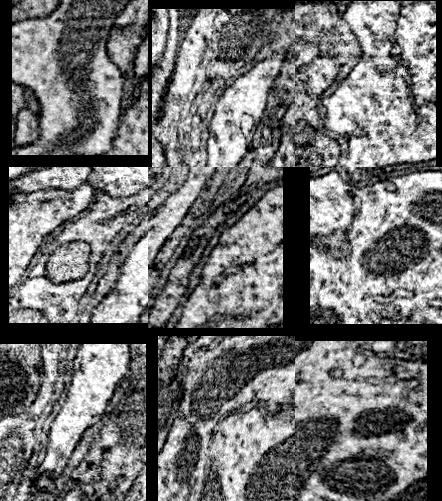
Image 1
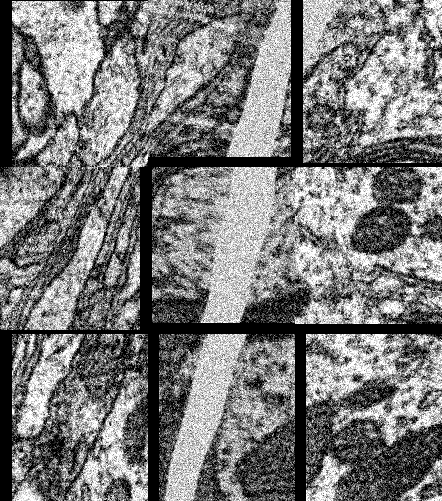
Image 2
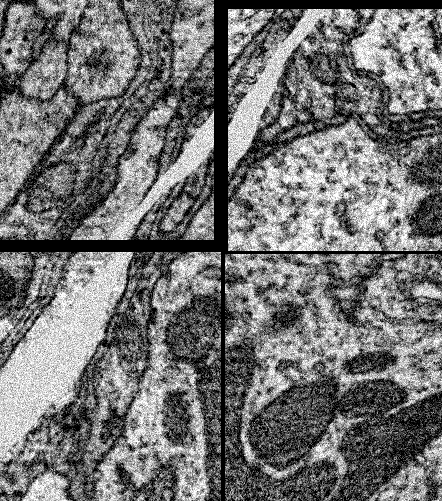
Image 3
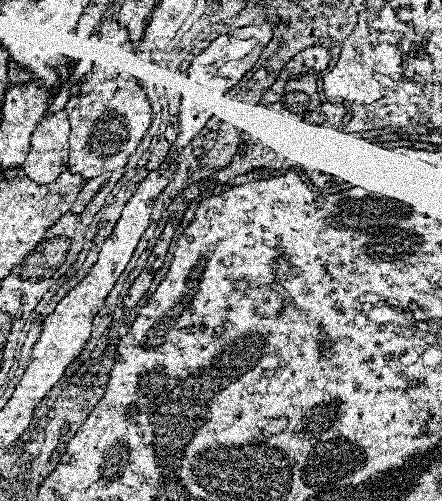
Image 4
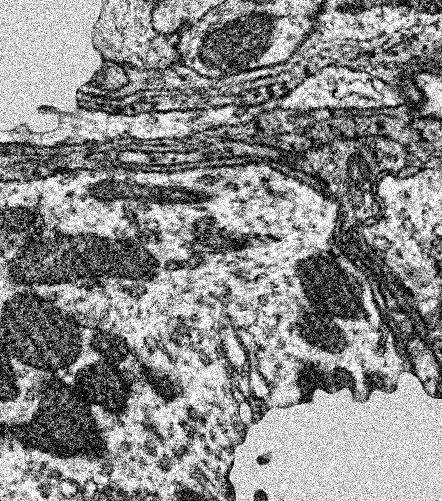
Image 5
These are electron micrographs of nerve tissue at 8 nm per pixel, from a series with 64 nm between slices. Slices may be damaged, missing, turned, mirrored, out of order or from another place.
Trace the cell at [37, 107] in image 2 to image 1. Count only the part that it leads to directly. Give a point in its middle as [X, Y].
[27, 127]

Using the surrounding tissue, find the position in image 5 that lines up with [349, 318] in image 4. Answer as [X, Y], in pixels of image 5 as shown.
[208, 323]

